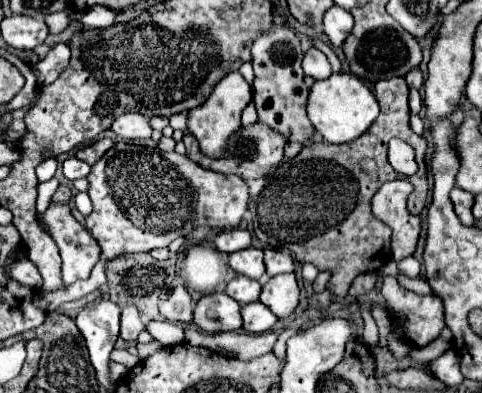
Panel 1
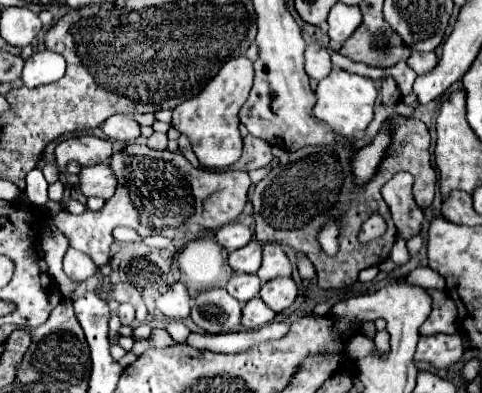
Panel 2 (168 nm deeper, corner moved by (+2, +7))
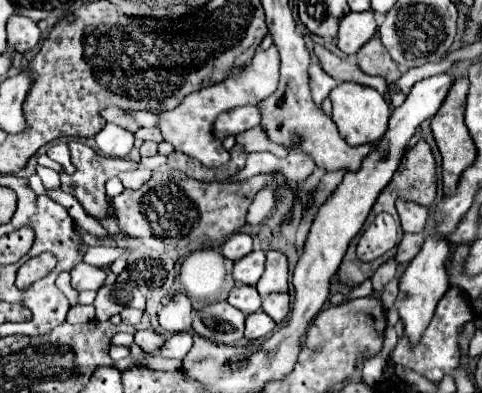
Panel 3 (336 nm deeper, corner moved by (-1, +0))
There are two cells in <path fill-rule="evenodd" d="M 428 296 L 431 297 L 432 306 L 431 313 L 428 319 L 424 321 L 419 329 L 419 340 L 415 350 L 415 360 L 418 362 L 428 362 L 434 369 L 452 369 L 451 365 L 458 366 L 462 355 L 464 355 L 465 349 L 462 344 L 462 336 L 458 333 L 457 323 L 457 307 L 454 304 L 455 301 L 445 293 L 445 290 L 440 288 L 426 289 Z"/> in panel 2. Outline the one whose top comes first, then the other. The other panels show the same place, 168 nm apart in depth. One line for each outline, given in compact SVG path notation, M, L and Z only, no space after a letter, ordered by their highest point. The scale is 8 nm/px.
M440 288L426 289L431 297L432 306L428 319L424 321L419 329L419 335L430 337L433 334L457 334L459 332L457 323L457 307L455 301Z
M433 334L430 337L419 337L418 344L415 350L415 360L418 362L428 362L434 369L452 369L451 365L458 366L462 355L464 355L465 349L462 344L462 336L457 334Z

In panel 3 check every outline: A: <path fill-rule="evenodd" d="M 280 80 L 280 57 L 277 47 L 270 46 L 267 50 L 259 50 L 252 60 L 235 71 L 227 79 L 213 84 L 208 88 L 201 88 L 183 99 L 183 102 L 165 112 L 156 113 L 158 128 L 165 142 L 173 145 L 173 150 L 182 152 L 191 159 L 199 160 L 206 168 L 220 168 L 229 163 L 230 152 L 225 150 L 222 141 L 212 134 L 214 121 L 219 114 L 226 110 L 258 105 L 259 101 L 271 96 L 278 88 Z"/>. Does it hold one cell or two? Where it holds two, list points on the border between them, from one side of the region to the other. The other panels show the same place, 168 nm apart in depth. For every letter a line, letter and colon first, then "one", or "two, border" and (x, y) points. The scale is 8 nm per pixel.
A: one

